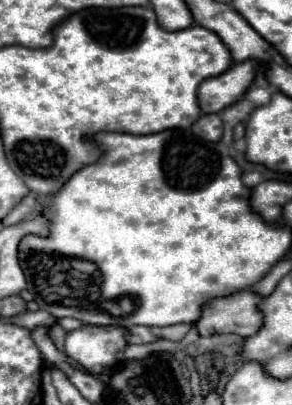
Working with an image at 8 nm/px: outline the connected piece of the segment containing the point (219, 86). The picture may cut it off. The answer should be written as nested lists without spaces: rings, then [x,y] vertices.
[[[251,61],[235,63],[229,71],[205,79],[199,85],[197,101],[203,113],[219,113],[231,103],[239,101],[255,77],[255,65]]]

